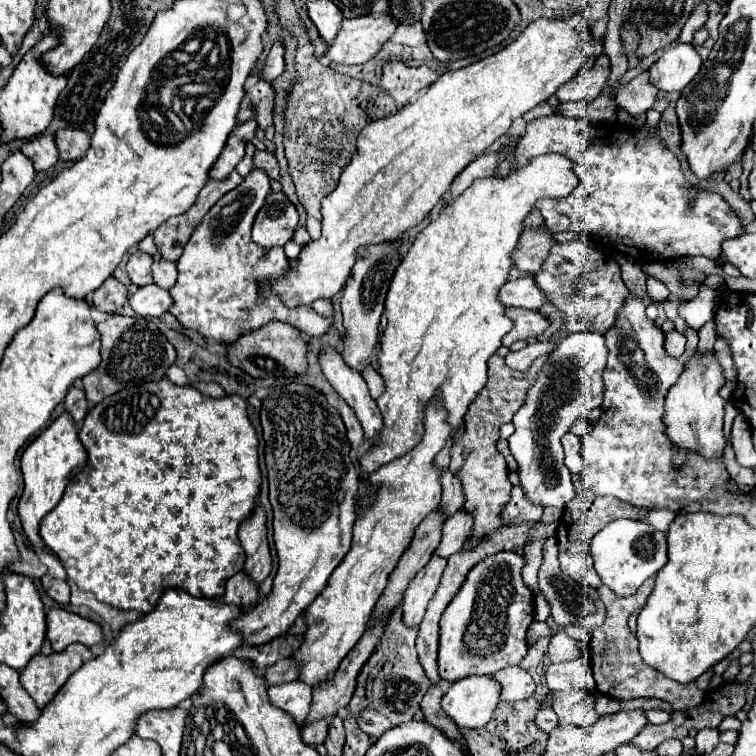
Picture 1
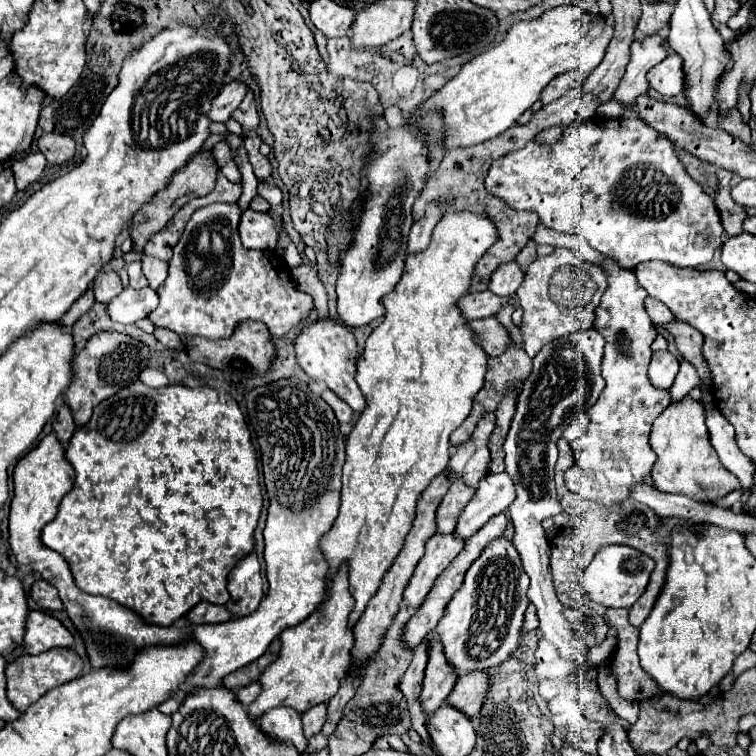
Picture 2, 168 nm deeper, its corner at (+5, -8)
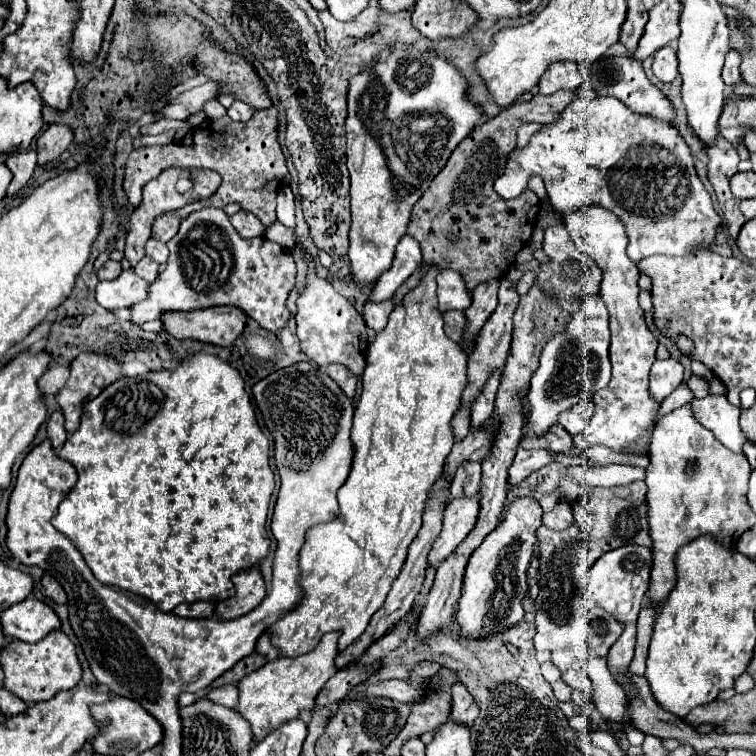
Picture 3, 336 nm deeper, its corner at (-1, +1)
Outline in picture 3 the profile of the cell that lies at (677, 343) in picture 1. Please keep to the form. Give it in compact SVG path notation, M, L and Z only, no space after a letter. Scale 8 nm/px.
M667 358L667 360L655 360L653 368L651 368L651 384L649 390L653 394L653 398L657 398L659 402L669 396L677 384L683 380L683 364L675 358Z

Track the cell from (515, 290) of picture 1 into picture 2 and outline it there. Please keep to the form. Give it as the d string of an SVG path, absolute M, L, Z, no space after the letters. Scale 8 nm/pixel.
M491 291L467 293L459 299L459 309L467 319L483 319L495 315L507 301L511 301L511 297L497 297Z

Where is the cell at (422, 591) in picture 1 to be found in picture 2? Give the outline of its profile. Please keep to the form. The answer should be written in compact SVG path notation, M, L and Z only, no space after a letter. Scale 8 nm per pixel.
M433 533L425 543L425 555L421 557L415 573L403 593L403 599L409 607L419 607L429 593L433 581L445 571L445 567L461 553L465 547L463 539L455 539L455 533L439 535Z

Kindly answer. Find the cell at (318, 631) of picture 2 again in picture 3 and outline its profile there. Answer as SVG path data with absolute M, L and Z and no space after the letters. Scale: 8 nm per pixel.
M329 632L319 640L315 650L295 658L283 656L271 660L239 682L241 694L239 694L237 710L251 724L257 742L261 742L261 738L265 738L269 730L275 730L275 726L287 722L287 718L297 718L299 712L315 708L315 696L325 686L325 682L337 674L337 666L335 666L335 658L339 654L337 640L339 640L339 632Z

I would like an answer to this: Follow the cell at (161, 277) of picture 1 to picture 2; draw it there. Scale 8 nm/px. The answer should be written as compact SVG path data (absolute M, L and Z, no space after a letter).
M143 255L141 263L143 263L143 273L145 273L147 281L149 281L149 287L157 289L165 281L165 277L167 277L167 261Z

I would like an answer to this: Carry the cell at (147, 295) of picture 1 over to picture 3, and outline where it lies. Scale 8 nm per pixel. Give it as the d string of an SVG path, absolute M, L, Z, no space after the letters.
M125 270L119 278L111 282L97 284L97 302L111 312L143 302L147 300L147 296L149 296L149 282L139 278L133 270Z

